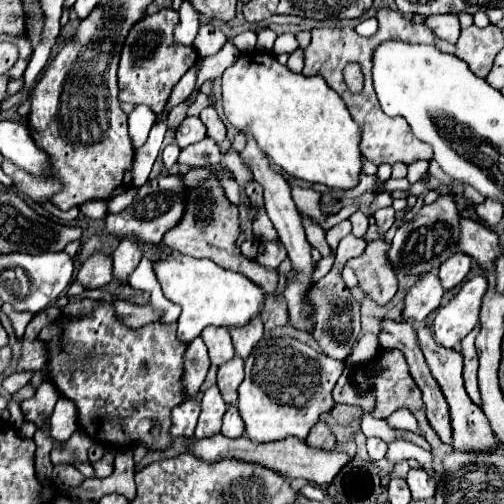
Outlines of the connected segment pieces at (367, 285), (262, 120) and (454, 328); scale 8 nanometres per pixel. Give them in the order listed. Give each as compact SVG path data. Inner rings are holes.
M374 239L360 257L354 257L346 263L346 267L356 273L360 289L378 305L388 303L398 289L396 273L386 259L388 247L390 245L384 239Z
M241 53L238 61L230 65L222 75L222 101L226 119L238 131L250 133L256 139L258 147L288 175L340 189L350 189L358 183L358 175L362 169L358 149L360 129L352 121L346 103L340 99L336 91L328 87L324 77L306 77L302 73L294 73L288 69L288 65L280 65L272 53Z
M474 275L468 279L456 297L446 307L436 311L436 319L432 325L434 339L448 347L460 351L460 341L474 329L480 317L482 297L488 289L488 279L484 275Z

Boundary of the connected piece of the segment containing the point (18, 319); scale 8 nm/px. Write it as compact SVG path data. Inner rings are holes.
M6 309L4 313L12 319L12 325L14 325L14 329L16 329L16 335L22 337L26 325L28 325L30 319L32 319L32 315L30 315L30 313L18 313L18 311L14 311L14 309Z

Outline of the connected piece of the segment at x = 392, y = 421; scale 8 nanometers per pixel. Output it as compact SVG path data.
M398 409L398 411L394 411L386 419L386 423L390 425L390 427L396 427L396 429L406 429L406 431L414 431L414 433L418 433L420 435L420 425L418 425L418 421L416 421L416 417L410 413L410 411L406 411L406 409Z

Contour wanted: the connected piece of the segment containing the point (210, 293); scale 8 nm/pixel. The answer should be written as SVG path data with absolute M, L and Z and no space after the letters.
M168 253L154 261L154 271L164 295L182 307L182 315L178 319L178 341L182 343L192 343L208 325L244 327L264 309L266 295L254 281L246 275L222 269L210 259Z

